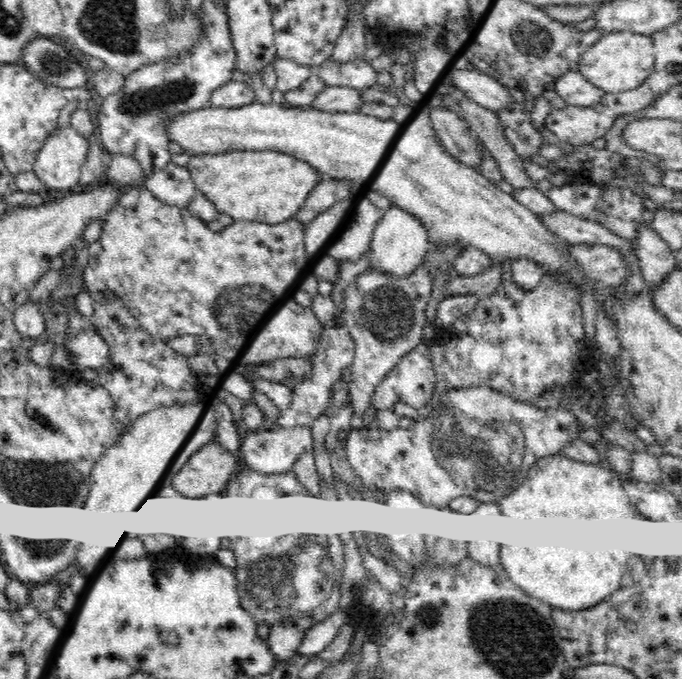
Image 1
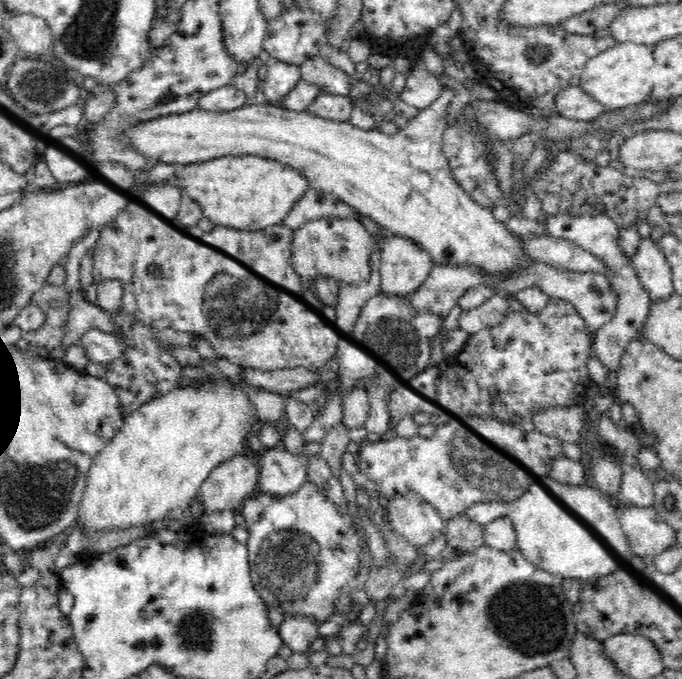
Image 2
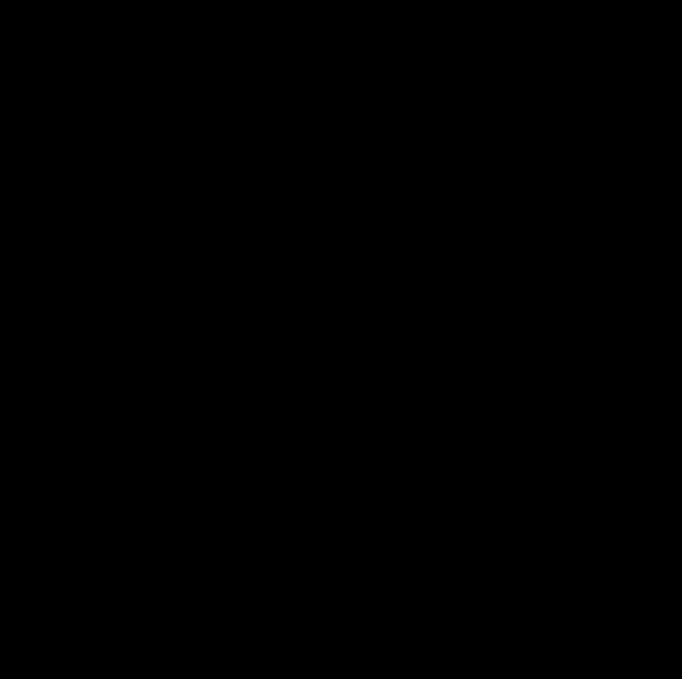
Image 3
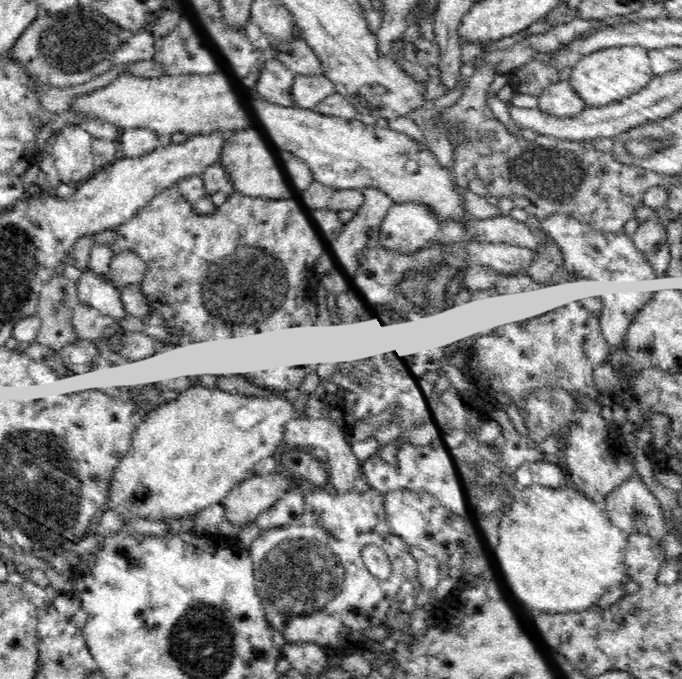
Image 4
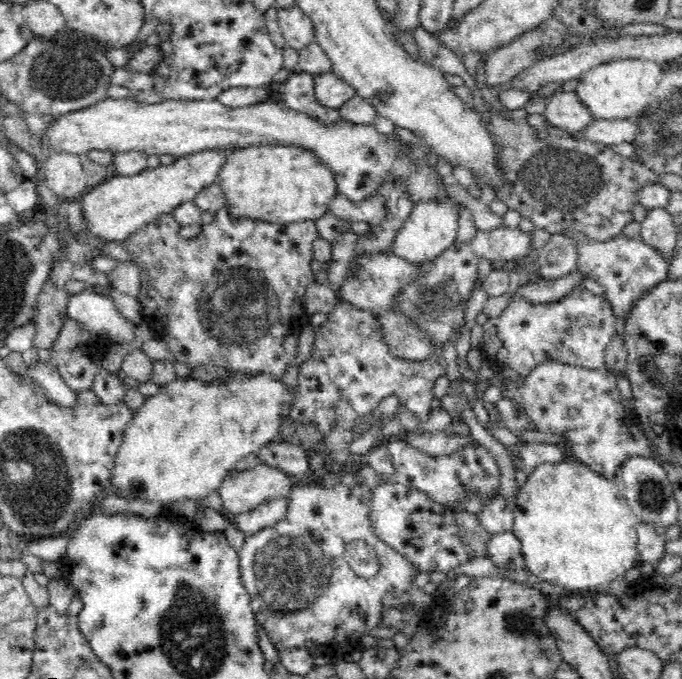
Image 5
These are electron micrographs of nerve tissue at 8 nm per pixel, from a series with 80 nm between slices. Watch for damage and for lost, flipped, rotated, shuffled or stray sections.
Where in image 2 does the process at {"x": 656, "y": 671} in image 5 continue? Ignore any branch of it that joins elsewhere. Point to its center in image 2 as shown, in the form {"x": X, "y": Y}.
{"x": 635, "y": 656}

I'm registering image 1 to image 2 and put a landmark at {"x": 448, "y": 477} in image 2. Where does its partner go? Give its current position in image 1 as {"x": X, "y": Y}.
{"x": 435, "y": 469}

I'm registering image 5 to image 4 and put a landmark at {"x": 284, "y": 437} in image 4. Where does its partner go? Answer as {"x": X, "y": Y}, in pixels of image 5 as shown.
{"x": 270, "y": 428}

